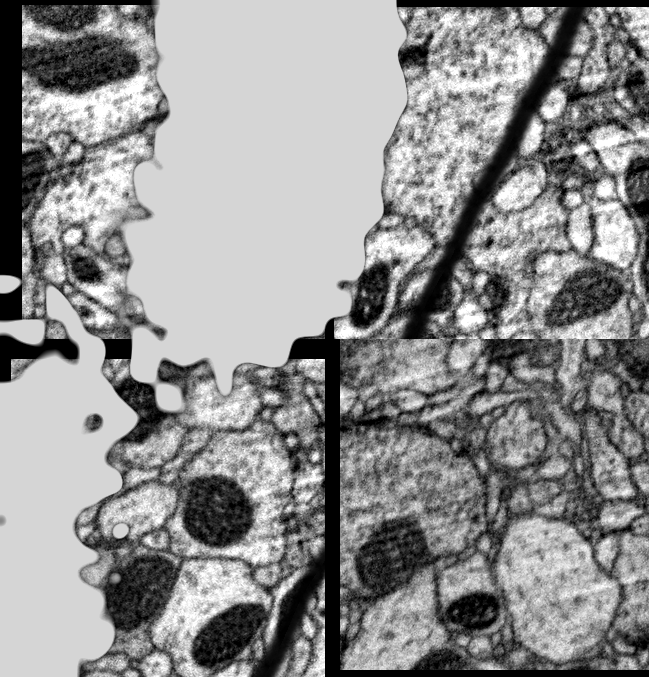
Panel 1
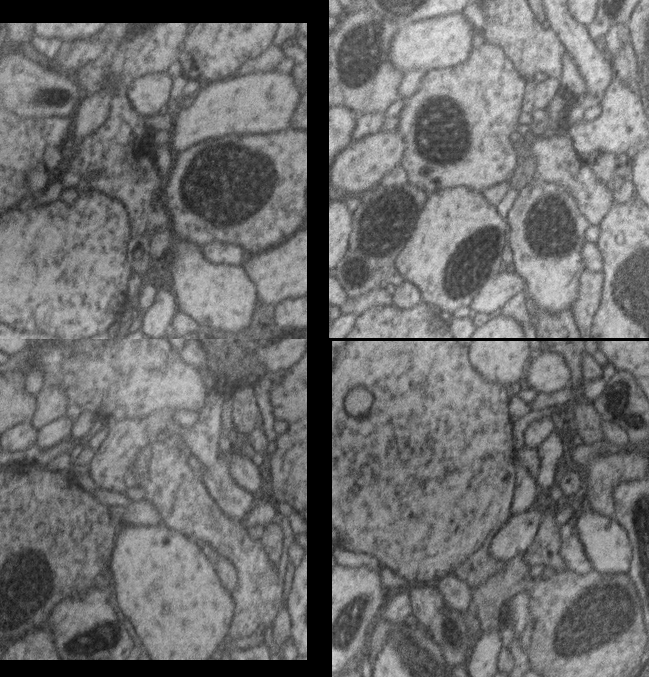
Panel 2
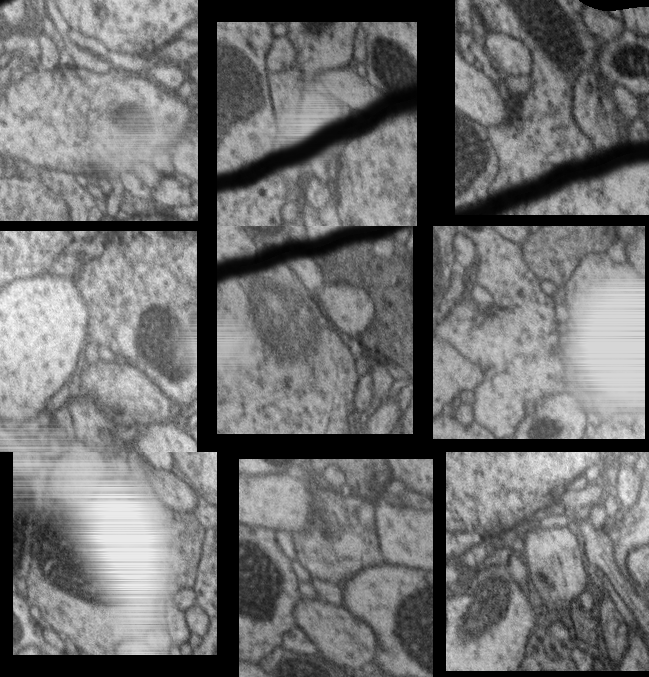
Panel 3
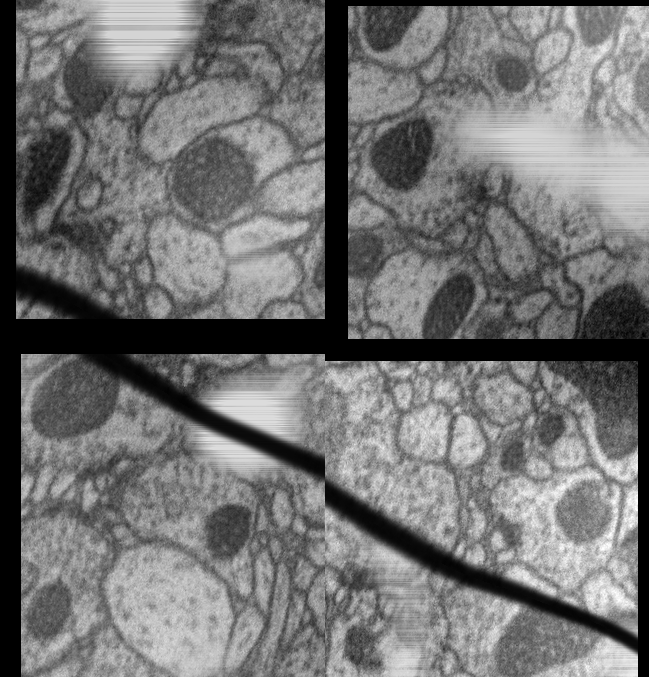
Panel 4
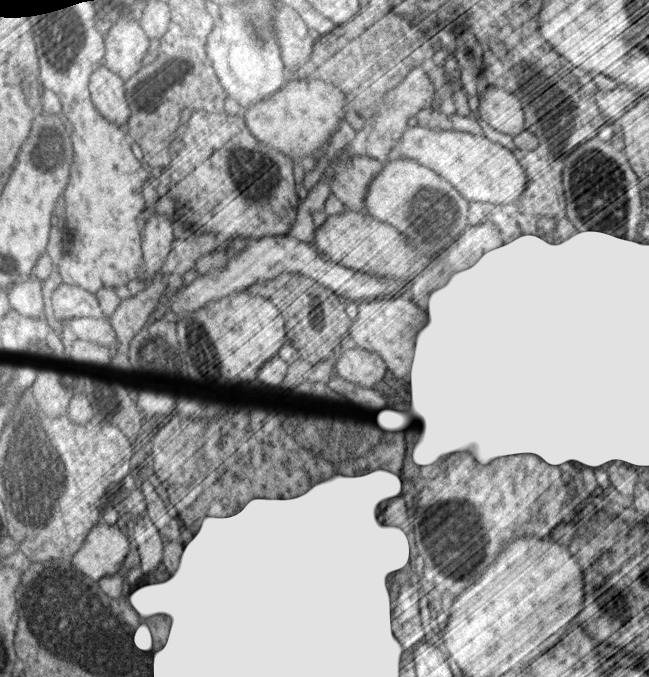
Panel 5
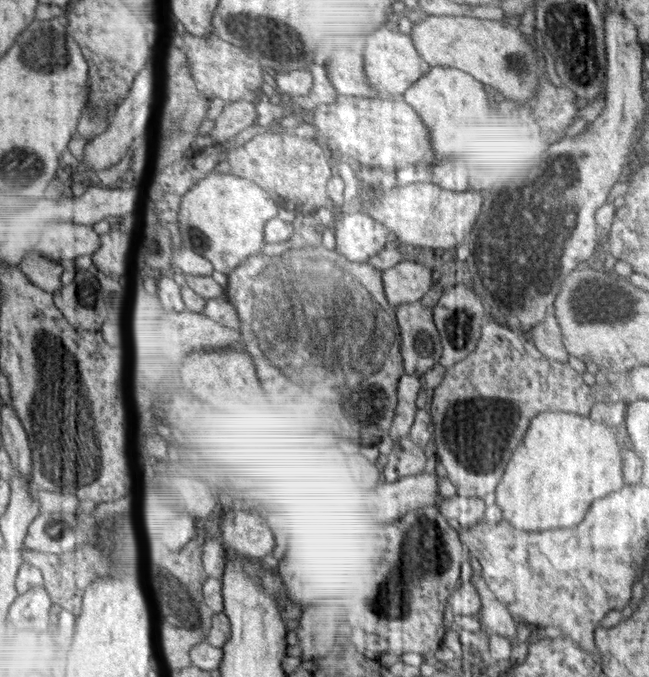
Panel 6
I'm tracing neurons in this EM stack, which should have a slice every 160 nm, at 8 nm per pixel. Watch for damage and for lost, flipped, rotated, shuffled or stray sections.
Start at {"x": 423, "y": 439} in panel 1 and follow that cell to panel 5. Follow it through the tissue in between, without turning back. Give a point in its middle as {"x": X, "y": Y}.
{"x": 635, "y": 597}

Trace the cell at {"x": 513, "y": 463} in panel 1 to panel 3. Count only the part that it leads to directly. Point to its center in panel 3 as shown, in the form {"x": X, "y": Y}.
{"x": 85, "y": 214}

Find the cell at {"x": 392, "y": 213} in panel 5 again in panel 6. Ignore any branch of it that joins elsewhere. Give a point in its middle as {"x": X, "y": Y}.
{"x": 394, "y": 66}

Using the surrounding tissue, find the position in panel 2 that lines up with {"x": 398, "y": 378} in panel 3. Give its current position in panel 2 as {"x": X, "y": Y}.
{"x": 208, "y": 418}

